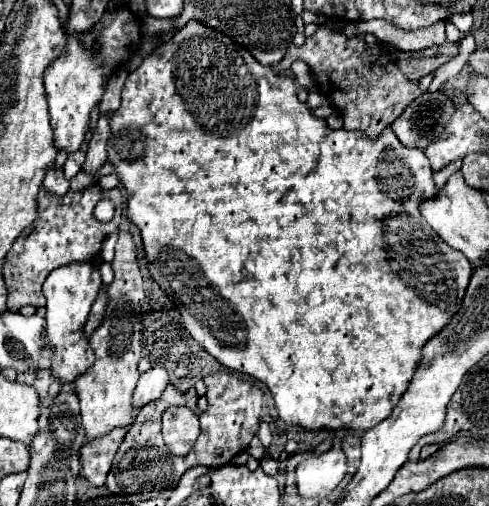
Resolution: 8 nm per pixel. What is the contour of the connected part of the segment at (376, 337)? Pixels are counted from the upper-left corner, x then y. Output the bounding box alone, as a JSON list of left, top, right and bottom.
[108,21,472,431]

